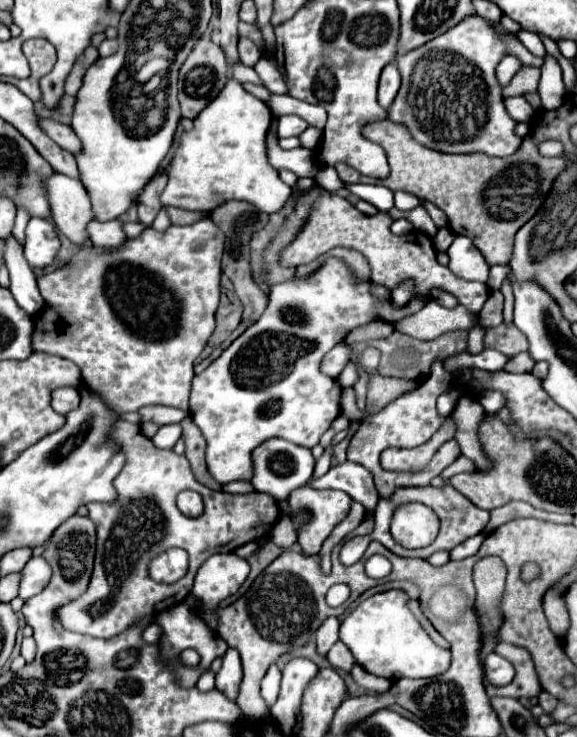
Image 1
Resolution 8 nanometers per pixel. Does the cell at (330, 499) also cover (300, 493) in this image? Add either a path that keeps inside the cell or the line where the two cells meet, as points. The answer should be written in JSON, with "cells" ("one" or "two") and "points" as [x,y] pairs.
{"cells":"one","points":[[315,496]]}

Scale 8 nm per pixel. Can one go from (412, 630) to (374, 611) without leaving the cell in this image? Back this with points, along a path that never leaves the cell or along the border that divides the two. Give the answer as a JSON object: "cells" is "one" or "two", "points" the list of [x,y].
{"cells":"one","points":[[393,621]]}

